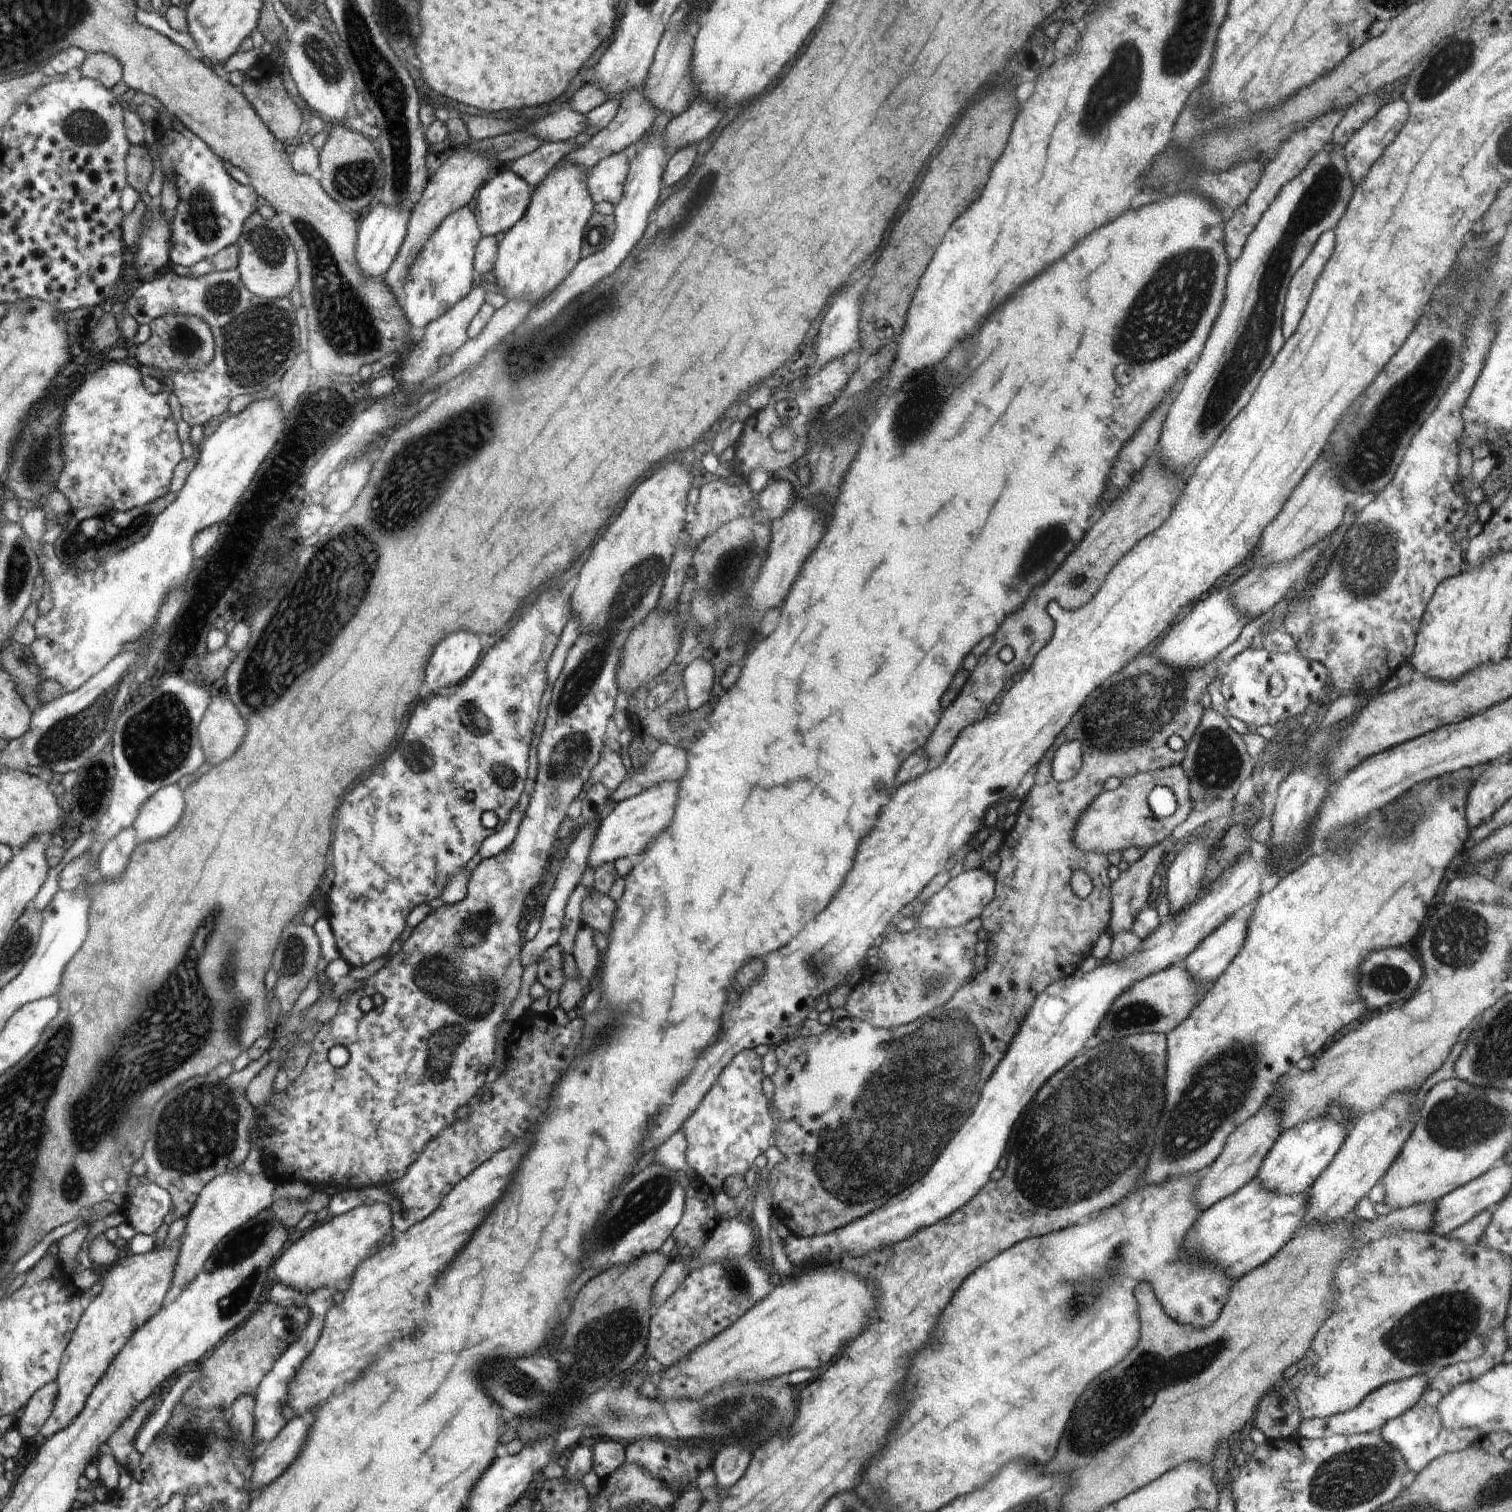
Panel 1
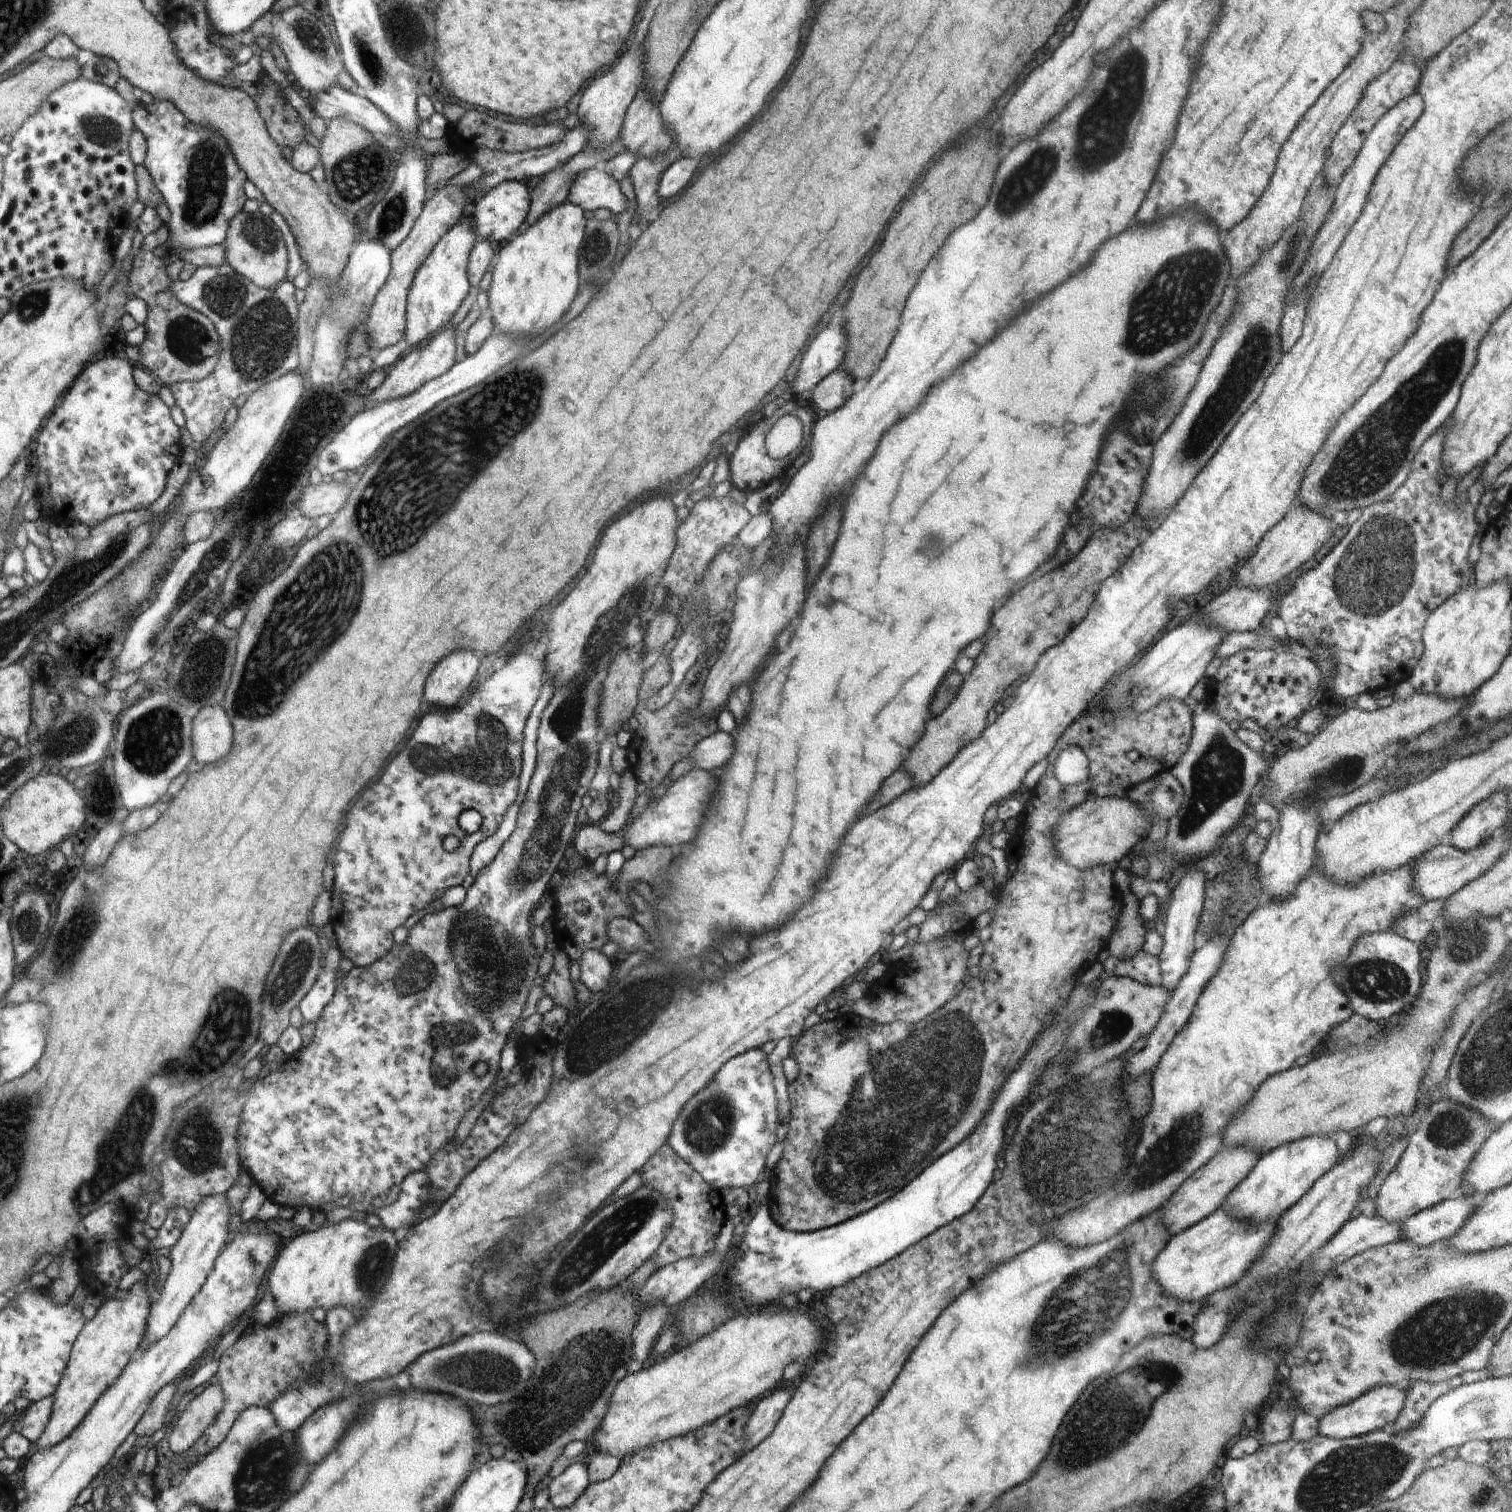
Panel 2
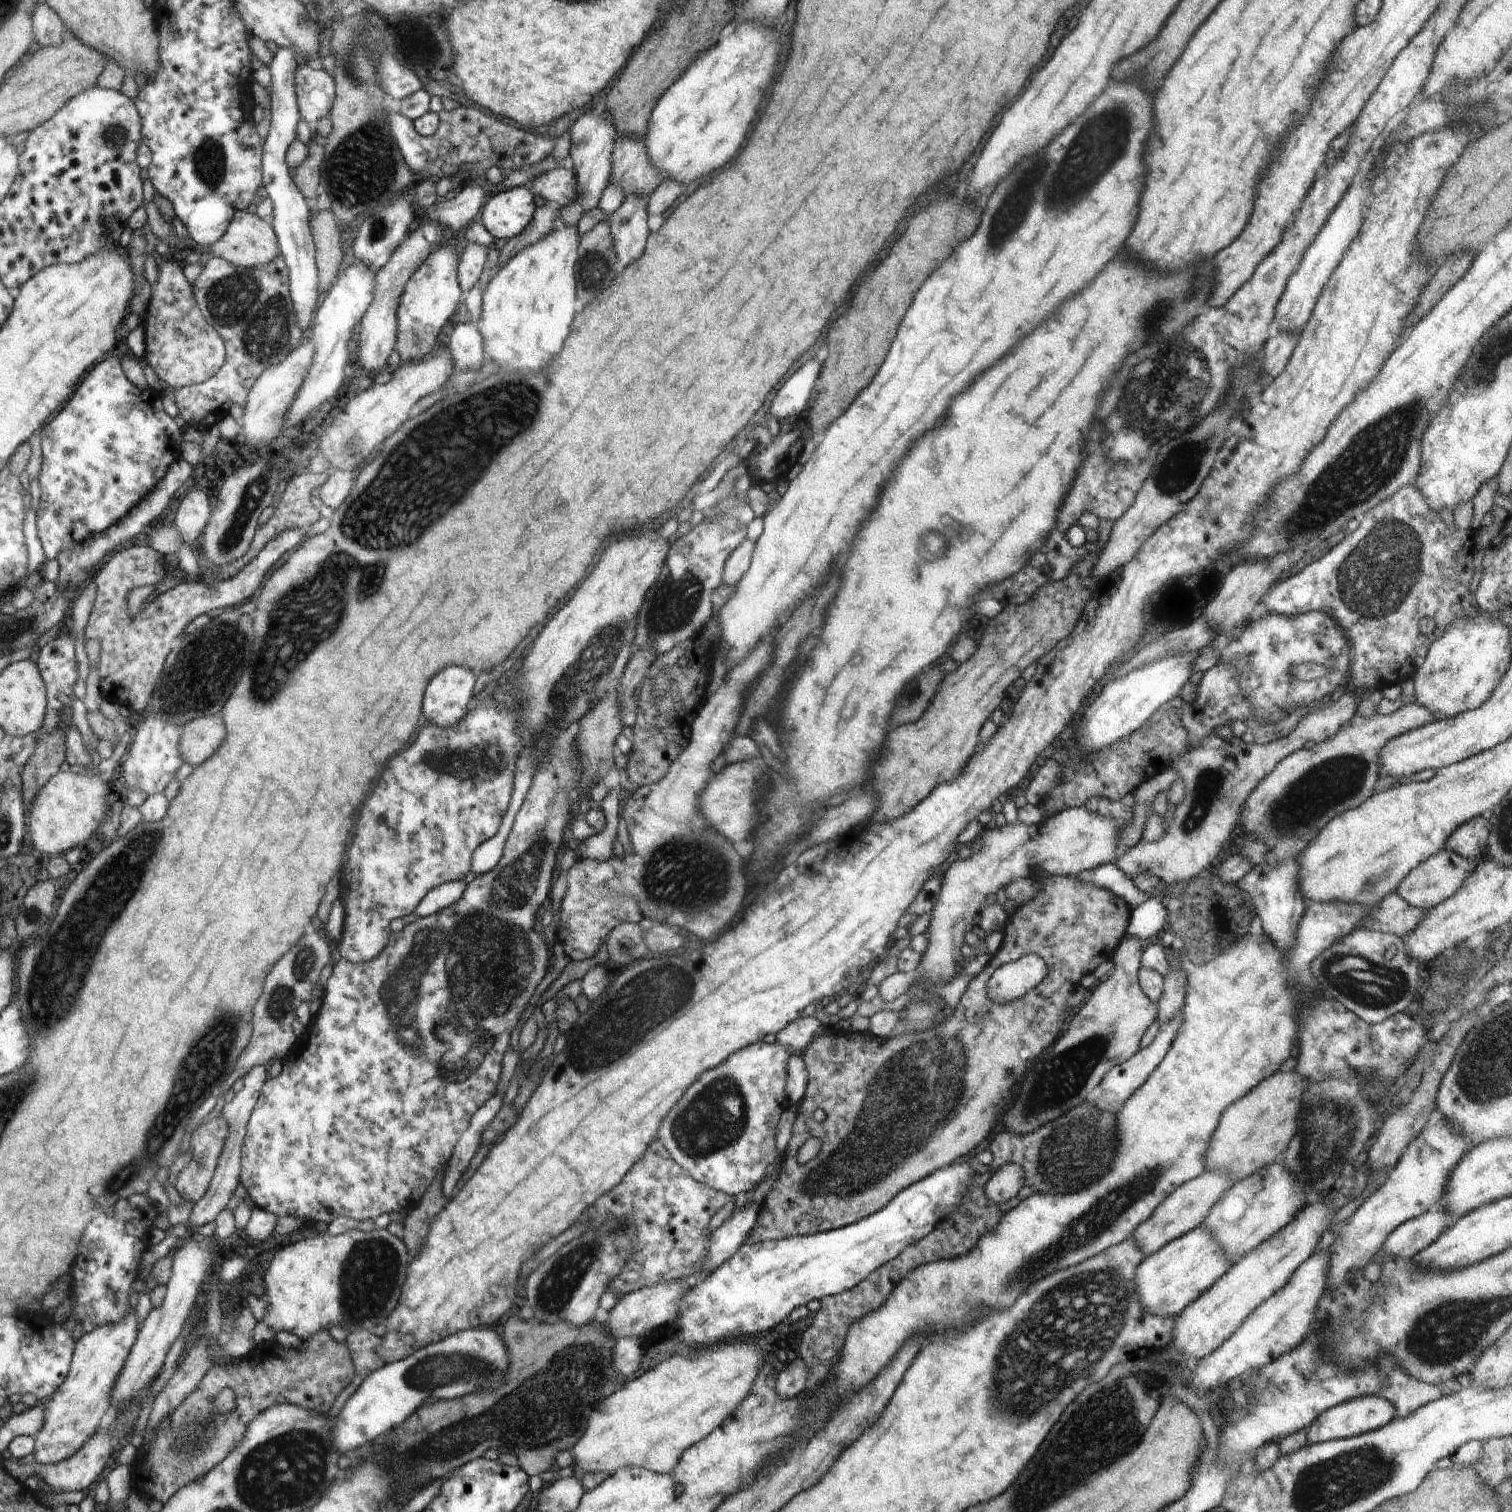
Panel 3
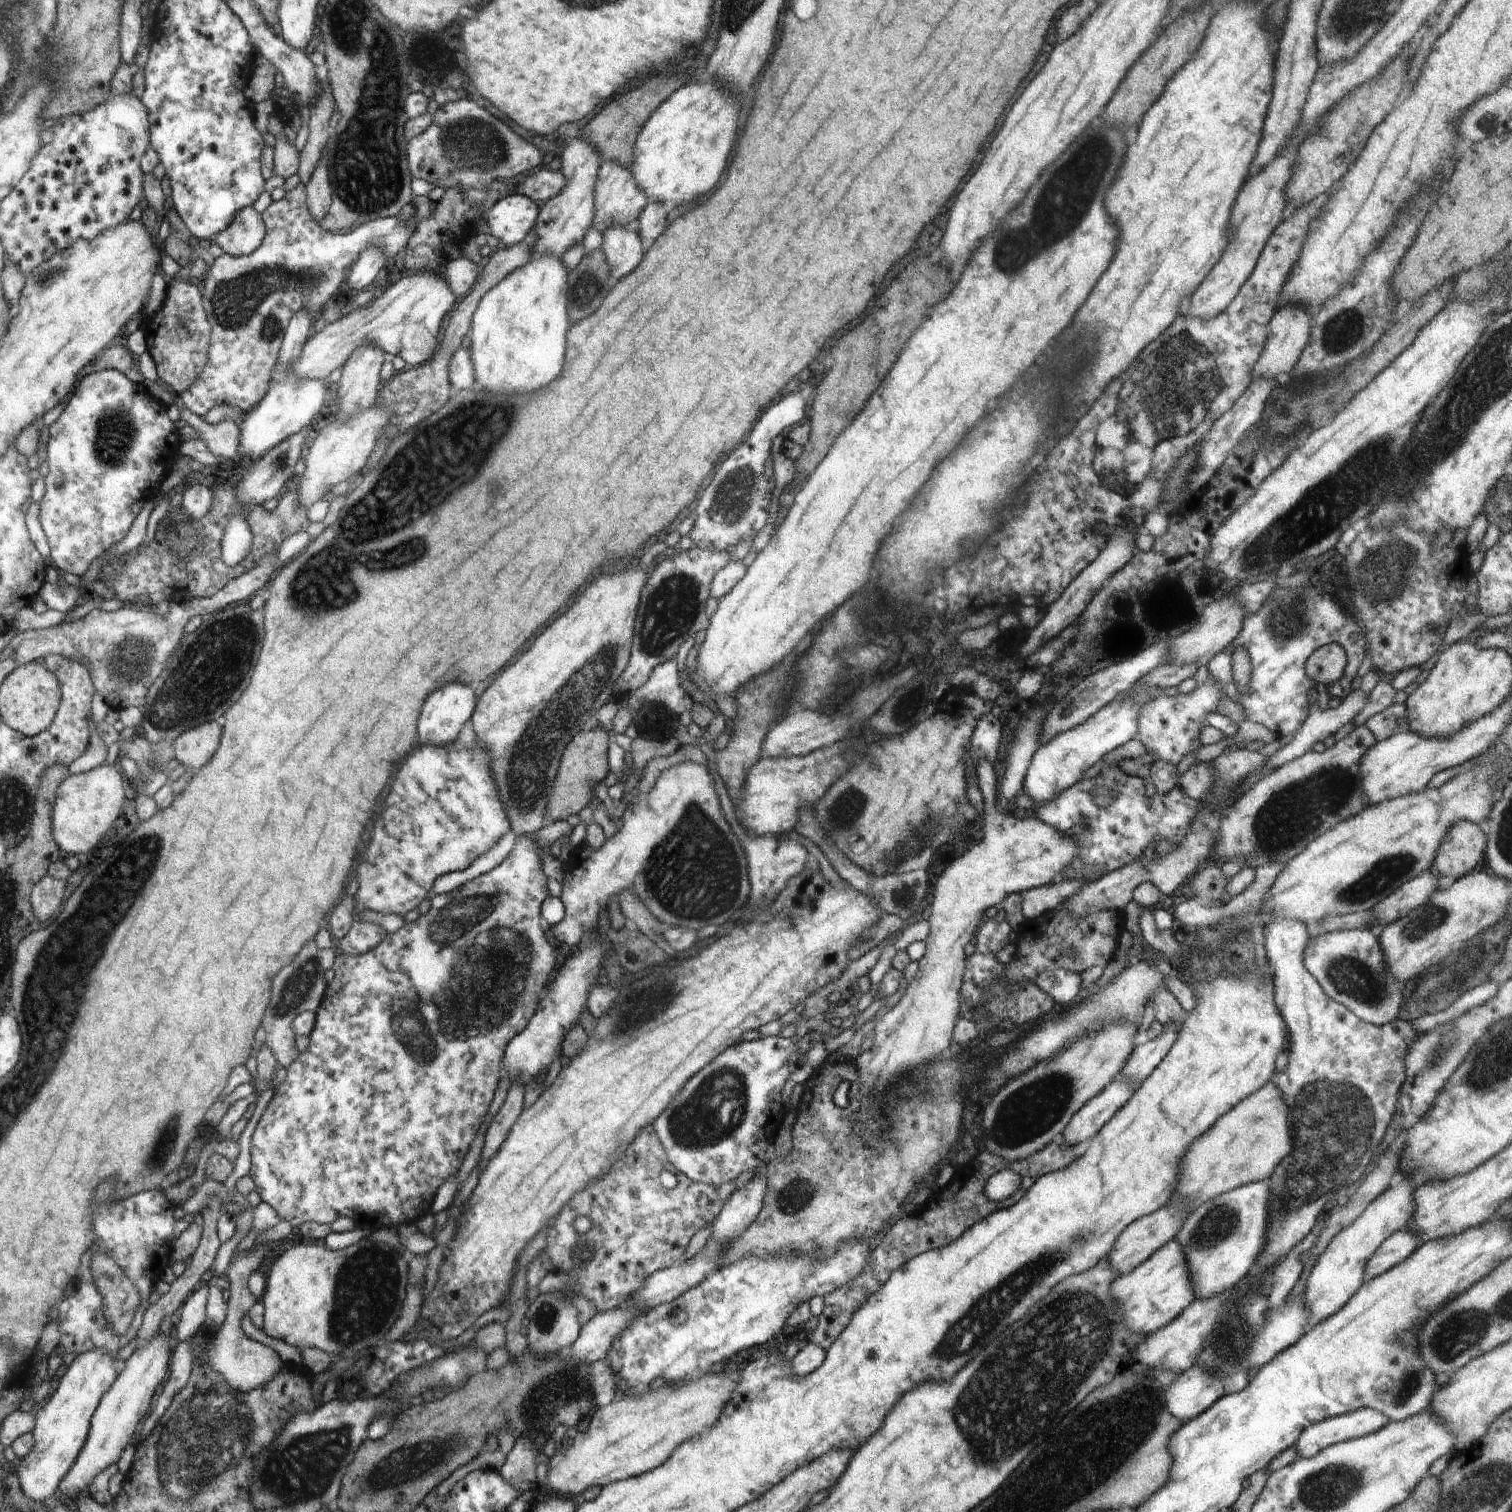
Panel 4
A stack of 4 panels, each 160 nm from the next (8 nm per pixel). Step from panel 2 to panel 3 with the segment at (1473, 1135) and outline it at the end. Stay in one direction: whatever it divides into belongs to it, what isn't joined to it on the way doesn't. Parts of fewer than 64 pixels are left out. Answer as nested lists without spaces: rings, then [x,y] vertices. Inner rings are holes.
[[[1434,1111],[1424,1130],[1405,1148],[1387,1179],[1337,1229],[1336,1239],[1331,1245],[1333,1253],[1328,1286],[1336,1286],[1349,1273],[1364,1269],[1395,1228],[1424,1214],[1441,1200],[1451,1170],[1472,1148],[1469,1138],[1449,1124],[1438,1111]]]

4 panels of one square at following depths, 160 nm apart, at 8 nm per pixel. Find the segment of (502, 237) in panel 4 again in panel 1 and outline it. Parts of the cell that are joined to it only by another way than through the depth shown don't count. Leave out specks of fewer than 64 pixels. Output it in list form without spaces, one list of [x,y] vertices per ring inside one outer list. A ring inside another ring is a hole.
[[[505,170],[493,175],[478,190],[478,198],[475,198],[474,202],[474,214],[476,214],[478,226],[482,226],[483,236],[501,237],[524,216],[530,203],[530,188],[520,176]]]

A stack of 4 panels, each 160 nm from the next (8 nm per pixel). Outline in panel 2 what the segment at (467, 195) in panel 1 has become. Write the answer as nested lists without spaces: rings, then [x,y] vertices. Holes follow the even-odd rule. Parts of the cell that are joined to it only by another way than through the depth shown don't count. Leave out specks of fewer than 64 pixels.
[[[446,185],[434,193],[429,193],[428,199],[423,204],[423,209],[416,222],[410,229],[404,242],[392,251],[392,270],[385,286],[377,294],[373,308],[365,324],[365,334],[369,336],[369,353],[372,360],[375,354],[384,350],[387,346],[396,344],[405,336],[408,310],[409,290],[412,288],[417,270],[428,259],[430,253],[437,246],[437,242],[450,230],[448,226],[454,226],[460,220],[462,208],[464,208],[464,194],[461,187]]]

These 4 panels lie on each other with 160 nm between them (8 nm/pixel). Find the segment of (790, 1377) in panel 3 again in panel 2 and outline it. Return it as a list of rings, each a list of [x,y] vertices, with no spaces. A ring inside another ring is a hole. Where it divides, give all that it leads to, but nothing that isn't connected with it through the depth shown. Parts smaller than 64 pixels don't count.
[[[780,1385],[774,1388],[769,1396],[758,1399],[752,1416],[745,1426],[744,1438],[747,1444],[745,1452],[755,1447],[771,1433],[794,1393],[795,1390],[792,1388]]]

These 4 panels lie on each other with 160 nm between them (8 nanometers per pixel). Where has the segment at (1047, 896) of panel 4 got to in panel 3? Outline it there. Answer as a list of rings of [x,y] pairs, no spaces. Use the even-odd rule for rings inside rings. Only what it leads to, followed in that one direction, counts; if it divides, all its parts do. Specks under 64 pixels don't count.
[[[1116,862],[1101,864],[1092,870],[1081,872],[1078,876],[1082,883],[1108,889],[1123,898],[1132,909],[1150,898],[1134,886],[1132,879],[1117,867]]]

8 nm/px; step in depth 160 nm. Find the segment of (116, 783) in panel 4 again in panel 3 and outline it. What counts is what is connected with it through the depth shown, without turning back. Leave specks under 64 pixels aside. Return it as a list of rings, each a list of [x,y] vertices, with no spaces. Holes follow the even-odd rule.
[[[58,771],[37,792],[27,813],[28,830],[33,845],[46,854],[66,852],[81,847],[98,828],[106,814],[106,794],[110,788],[98,774],[84,776],[71,771]]]

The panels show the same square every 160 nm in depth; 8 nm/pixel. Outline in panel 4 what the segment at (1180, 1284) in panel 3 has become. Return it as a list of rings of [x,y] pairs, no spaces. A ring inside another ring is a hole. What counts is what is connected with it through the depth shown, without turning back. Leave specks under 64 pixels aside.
[[[1170,1239],[1158,1250],[1152,1253],[1140,1266],[1137,1266],[1131,1273],[1120,1275],[1113,1280],[1112,1294],[1115,1303],[1119,1306],[1118,1314],[1121,1315],[1121,1322],[1130,1332],[1148,1336],[1158,1329],[1165,1327],[1173,1321],[1193,1301],[1193,1287],[1189,1279],[1189,1267],[1185,1254],[1178,1241]]]

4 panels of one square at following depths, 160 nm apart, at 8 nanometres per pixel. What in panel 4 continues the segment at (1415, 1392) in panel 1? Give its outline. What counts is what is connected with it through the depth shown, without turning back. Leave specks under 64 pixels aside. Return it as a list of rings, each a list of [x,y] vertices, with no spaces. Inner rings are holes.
[[[1370,1407],[1361,1408],[1308,1425],[1297,1438],[1294,1448],[1298,1458],[1312,1458],[1323,1448],[1375,1433],[1389,1422],[1381,1412]]]

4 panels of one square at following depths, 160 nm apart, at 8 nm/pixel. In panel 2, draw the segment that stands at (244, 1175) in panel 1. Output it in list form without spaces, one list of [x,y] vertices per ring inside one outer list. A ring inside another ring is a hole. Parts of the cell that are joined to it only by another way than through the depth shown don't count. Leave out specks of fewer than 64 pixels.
[[[210,1195],[206,1197],[196,1209],[193,1210],[190,1220],[184,1228],[182,1236],[170,1249],[171,1270],[166,1283],[160,1292],[157,1292],[156,1300],[151,1306],[151,1313],[145,1336],[143,1338],[142,1350],[146,1350],[162,1340],[178,1324],[181,1314],[193,1301],[193,1298],[202,1290],[206,1276],[210,1274],[214,1260],[221,1254],[224,1244],[228,1240],[228,1229],[232,1222],[233,1208],[224,1195]]]

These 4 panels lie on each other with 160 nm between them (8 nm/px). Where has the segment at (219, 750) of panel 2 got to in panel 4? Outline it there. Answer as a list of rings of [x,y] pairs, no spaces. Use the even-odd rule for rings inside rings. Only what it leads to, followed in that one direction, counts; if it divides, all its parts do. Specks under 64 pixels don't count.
[[[206,721],[182,733],[172,742],[176,760],[186,768],[199,771],[209,764],[220,748],[220,732],[223,732],[220,724],[216,724],[216,721]]]

